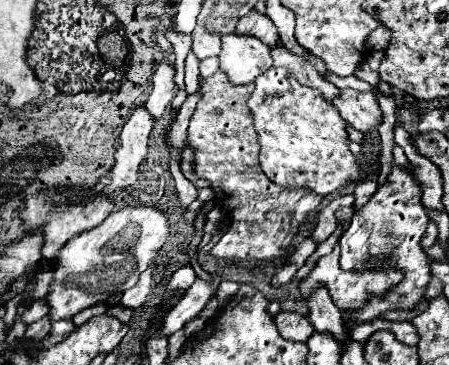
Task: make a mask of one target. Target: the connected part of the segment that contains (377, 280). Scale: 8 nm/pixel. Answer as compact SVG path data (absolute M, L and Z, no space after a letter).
M335 247L329 255L321 257L321 259L317 261L315 269L301 281L301 285L299 285L299 289L301 289L299 295L301 295L301 297L307 297L313 289L317 289L319 285L325 285L325 287L329 289L329 293L331 293L331 299L335 301L335 305L337 305L339 309L349 309L349 311L353 311L355 307L357 307L357 309L363 307L363 303L367 301L367 297L369 297L371 293L383 295L383 293L389 291L393 285L397 285L401 279L403 279L403 275L401 275L401 271L397 271L397 269L343 271L343 269L339 267L339 249Z

